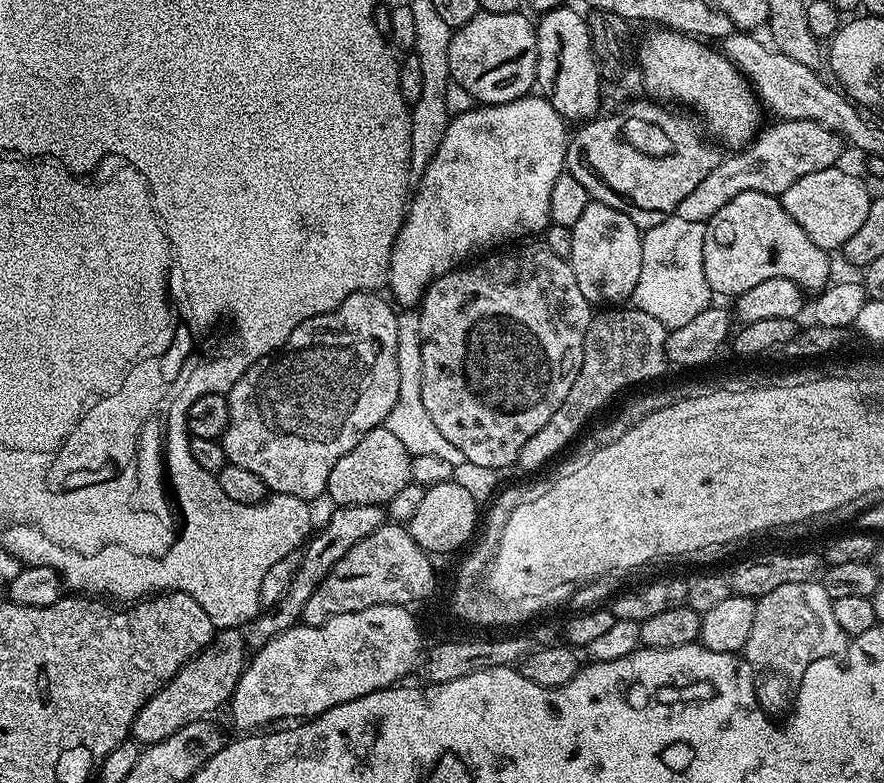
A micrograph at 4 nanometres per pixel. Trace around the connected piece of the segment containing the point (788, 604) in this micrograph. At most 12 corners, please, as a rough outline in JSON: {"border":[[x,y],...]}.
{"border":[[823,583],[756,600],[743,657],[781,669],[850,643]]}

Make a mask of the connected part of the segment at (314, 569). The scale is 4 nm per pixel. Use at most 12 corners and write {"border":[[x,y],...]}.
{"border":[[350,504],[303,545],[284,597],[244,632],[262,649],[297,627],[310,594],[350,550],[386,522],[379,504]]}

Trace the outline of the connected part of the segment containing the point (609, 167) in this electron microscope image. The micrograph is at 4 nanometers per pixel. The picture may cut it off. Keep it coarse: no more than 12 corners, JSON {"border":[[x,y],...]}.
{"border":[[648,98],[581,123],[566,170],[647,230],[720,164]]}

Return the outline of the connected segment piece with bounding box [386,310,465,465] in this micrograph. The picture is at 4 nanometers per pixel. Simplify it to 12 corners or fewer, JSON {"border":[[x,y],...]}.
{"border":[[420,313],[398,322],[398,402],[386,426],[413,457],[465,461],[422,402]]}

